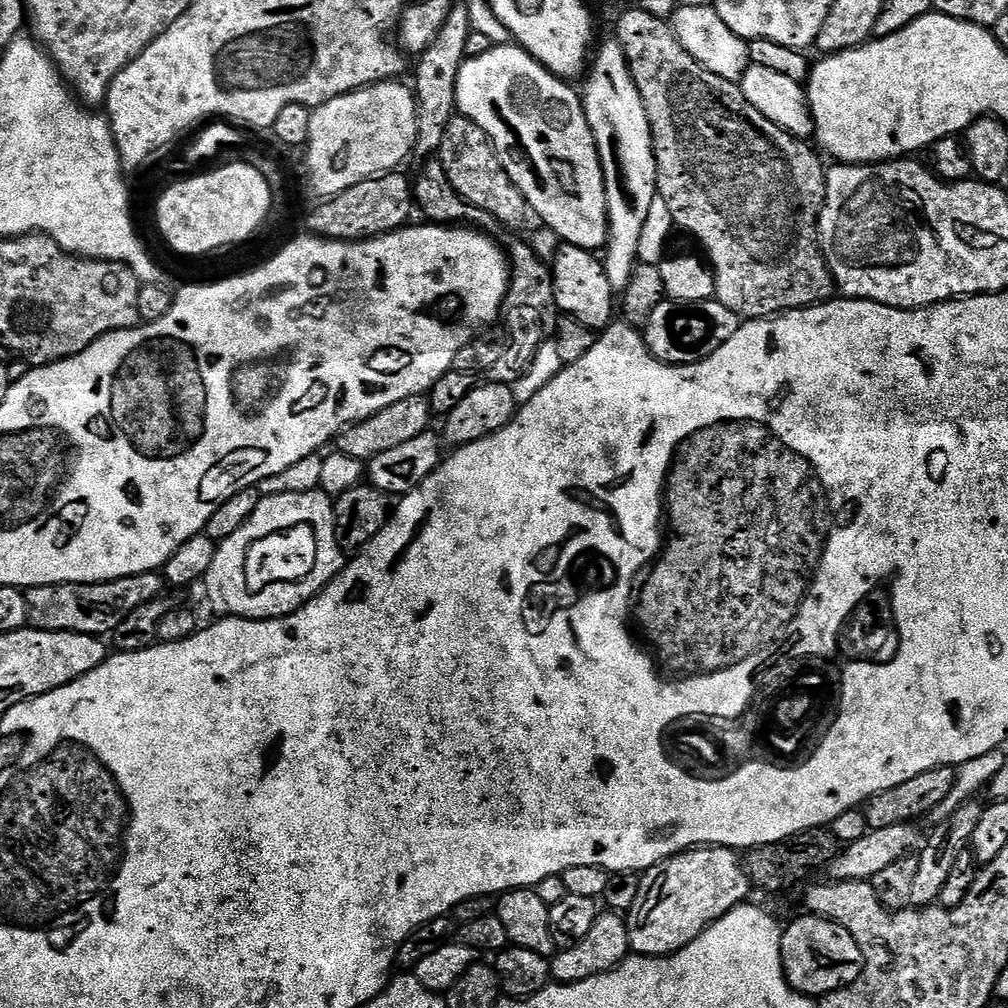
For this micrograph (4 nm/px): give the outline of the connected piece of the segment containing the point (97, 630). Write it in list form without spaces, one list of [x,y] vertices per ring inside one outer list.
[[[159,571],[143,572],[105,584],[47,584],[27,589],[28,619],[31,627],[44,632],[77,632],[101,638],[107,637],[138,606],[157,600],[165,591],[164,577]]]

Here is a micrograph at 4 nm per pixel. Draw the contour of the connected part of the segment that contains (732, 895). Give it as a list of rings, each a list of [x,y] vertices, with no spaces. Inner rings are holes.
[[[705,846],[663,860],[640,876],[638,898],[626,914],[631,951],[637,956],[672,956],[731,908],[741,907],[747,901],[748,888],[741,857],[731,848]]]

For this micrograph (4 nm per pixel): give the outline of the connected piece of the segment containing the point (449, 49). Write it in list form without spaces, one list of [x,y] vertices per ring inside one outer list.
[[[460,6],[453,7],[450,18],[446,22],[446,26],[442,26],[438,38],[434,38],[434,42],[425,52],[419,53],[420,65],[416,68],[416,84],[414,83],[416,103],[420,110],[415,146],[417,153],[439,153],[442,142],[446,138],[446,130],[450,126],[453,116],[457,115],[458,74],[466,59],[466,40],[473,30],[471,14]]]

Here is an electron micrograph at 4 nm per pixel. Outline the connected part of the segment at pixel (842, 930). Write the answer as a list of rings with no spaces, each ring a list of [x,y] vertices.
[[[803,915],[780,934],[780,953],[788,987],[813,998],[849,988],[864,969],[864,955],[858,942],[854,942],[854,934],[850,934],[846,926],[824,916]]]

